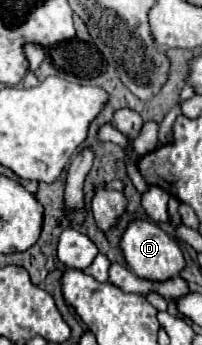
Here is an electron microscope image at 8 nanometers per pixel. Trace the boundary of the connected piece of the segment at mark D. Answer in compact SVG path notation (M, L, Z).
M146 220L130 222L130 226L126 228L126 232L122 236L120 246L122 246L124 258L130 266L130 270L138 278L144 278L150 282L166 282L168 278L176 278L176 276L180 276L180 272L186 266L184 254L178 248L176 240L172 236L168 236L162 228L158 228L154 222L146 222Z

